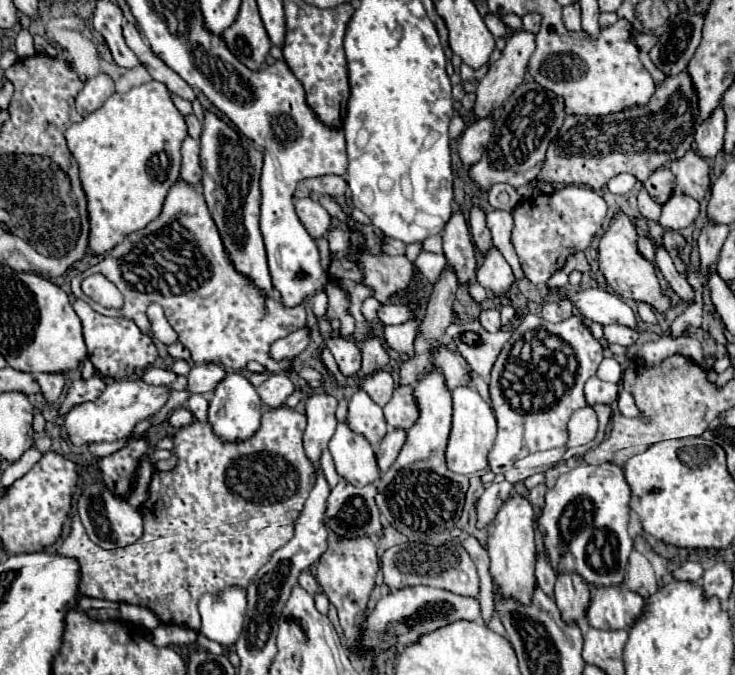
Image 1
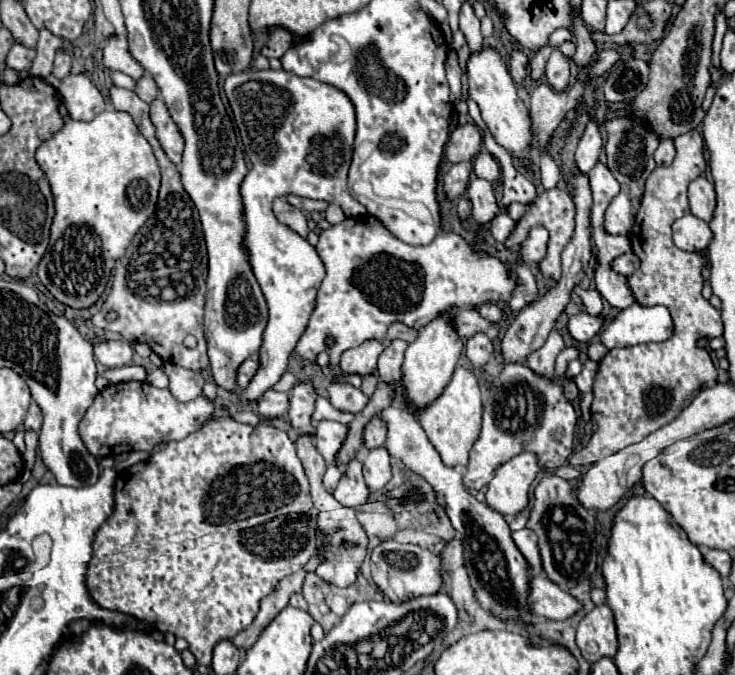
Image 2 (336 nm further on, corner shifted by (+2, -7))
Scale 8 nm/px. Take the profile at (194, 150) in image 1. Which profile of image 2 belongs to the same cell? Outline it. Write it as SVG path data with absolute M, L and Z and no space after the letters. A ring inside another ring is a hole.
M156 98L150 104L150 112L152 112L152 122L156 126L158 140L160 140L162 148L164 148L166 156L178 166L182 162L182 152L184 152L184 136L182 136L182 132L178 130L176 122L168 114L168 108L166 108L162 98Z

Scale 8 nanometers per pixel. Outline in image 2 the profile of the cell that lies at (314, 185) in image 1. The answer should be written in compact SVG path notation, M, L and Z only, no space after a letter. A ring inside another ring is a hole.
M286 196L286 200L304 212L324 212L328 208L328 202L322 202L322 200L310 200L300 196Z

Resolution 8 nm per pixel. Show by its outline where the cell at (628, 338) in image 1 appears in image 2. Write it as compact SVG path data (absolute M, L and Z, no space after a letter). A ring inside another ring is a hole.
M580 312L576 316L570 316L568 322L568 330L574 336L574 340L578 342L590 342L602 328L602 322L598 316L590 316L588 312Z

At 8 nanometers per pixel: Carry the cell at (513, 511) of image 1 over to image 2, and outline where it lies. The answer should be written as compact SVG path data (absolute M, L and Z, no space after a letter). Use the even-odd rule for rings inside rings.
M524 452L496 470L486 490L486 504L502 516L518 516L528 506L530 484L540 472L536 456Z

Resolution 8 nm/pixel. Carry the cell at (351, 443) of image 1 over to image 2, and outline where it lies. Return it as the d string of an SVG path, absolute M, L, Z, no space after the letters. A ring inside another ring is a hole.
M324 420L316 426L316 448L324 456L326 464L336 462L336 454L340 452L346 436L348 436L346 424Z

